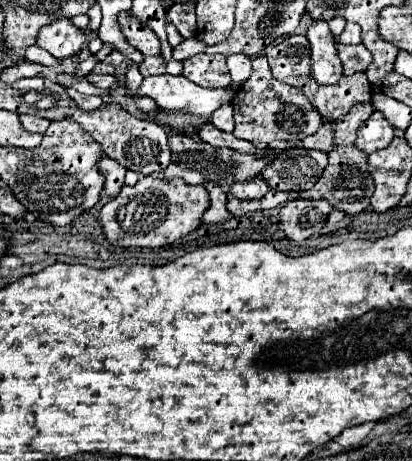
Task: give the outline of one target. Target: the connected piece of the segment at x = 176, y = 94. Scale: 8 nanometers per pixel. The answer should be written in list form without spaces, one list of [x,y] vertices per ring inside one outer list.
[[[171,74],[147,76],[139,90],[153,98],[165,112],[199,118],[209,118],[219,106],[229,104],[235,94],[233,88],[203,88],[185,76]]]

